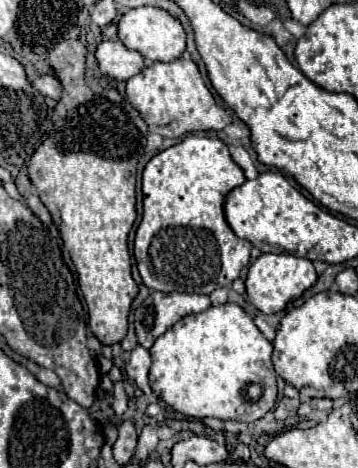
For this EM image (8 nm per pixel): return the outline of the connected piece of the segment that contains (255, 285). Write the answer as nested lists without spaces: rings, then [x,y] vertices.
[[[262,254],[256,258],[246,276],[246,294],[250,302],[262,312],[262,314],[276,314],[286,308],[288,302],[302,296],[304,290],[308,290],[316,282],[316,270],[310,260],[296,258],[294,254]]]

